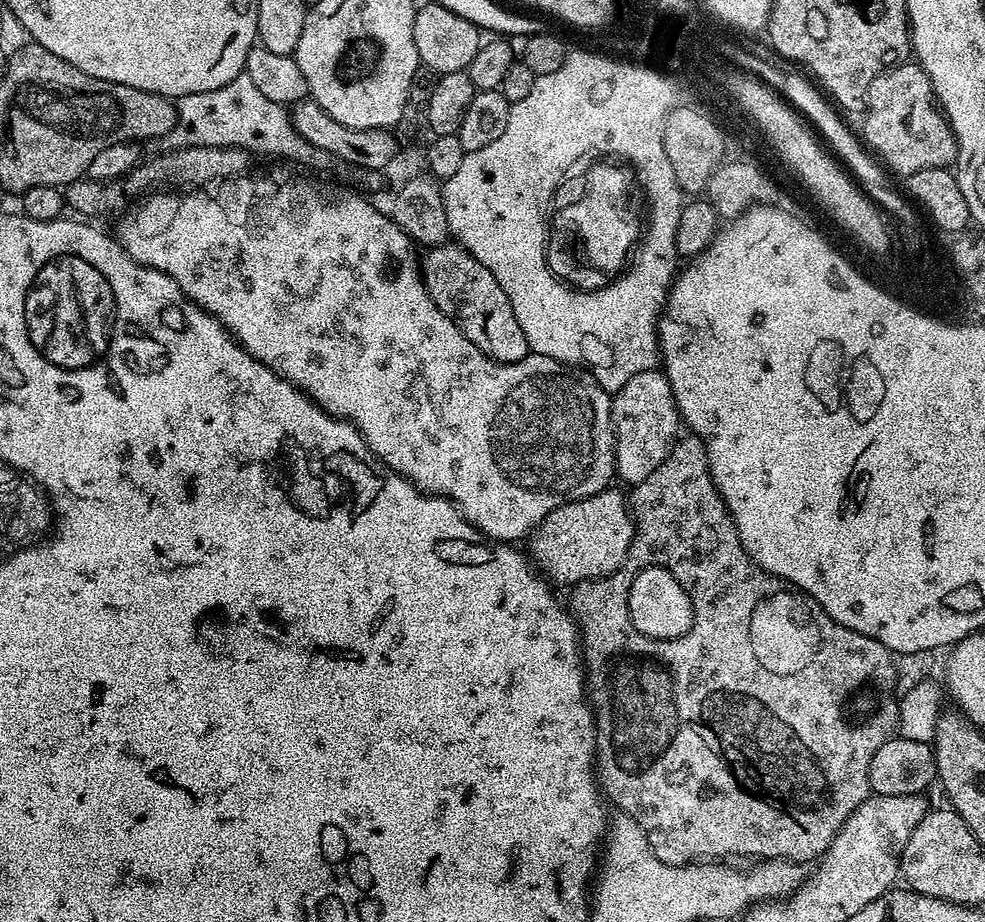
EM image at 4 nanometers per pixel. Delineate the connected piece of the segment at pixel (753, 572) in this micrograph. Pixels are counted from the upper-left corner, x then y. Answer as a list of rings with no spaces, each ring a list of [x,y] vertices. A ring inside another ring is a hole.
[[[681,435],[664,459],[664,464],[651,472],[642,483],[635,485],[631,492],[630,511],[636,533],[620,571],[615,573],[611,581],[613,590],[620,592],[619,596],[588,596],[589,585],[582,583],[575,585],[576,597],[572,600],[572,608],[570,604],[570,615],[576,621],[580,637],[586,699],[596,722],[594,766],[598,771],[599,787],[609,801],[612,799],[620,807],[617,809],[623,815],[634,818],[634,822],[642,826],[654,854],[658,854],[658,858],[667,864],[695,864],[712,862],[717,858],[732,858],[728,856],[815,861],[824,855],[824,851],[836,837],[836,831],[844,825],[849,814],[863,800],[868,799],[870,758],[874,758],[874,750],[878,750],[882,742],[892,739],[897,731],[898,700],[895,695],[892,697],[892,687],[896,684],[893,653],[886,646],[882,646],[882,642],[834,622],[820,609],[820,604],[814,602],[814,598],[810,598],[793,584],[787,584],[782,578],[763,572],[753,560],[749,560],[738,538],[732,515],[728,513],[728,507],[724,505],[723,498],[714,486],[708,469],[708,448],[699,436]],[[637,565],[643,568],[664,567],[672,572],[693,606],[693,624],[688,633],[673,640],[652,640],[650,637],[640,640],[640,637],[631,635],[631,628],[625,619],[628,606],[624,593],[631,586]]]

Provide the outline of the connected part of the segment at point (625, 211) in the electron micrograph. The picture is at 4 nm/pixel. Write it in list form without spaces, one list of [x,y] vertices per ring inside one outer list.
[[[612,162],[596,164],[585,173],[584,197],[563,211],[562,218],[567,225],[574,226],[580,238],[588,244],[591,266],[607,272],[616,266],[620,270],[627,263],[640,234],[640,220],[637,220],[628,202],[630,184],[625,172]]]

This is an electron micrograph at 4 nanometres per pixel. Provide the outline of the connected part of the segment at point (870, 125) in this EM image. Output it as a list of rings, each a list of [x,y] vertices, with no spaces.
[[[915,62],[897,64],[876,76],[876,84],[872,84],[872,117],[863,120],[862,128],[865,145],[900,178],[923,168],[943,168],[955,161],[956,136],[936,103],[928,75]]]

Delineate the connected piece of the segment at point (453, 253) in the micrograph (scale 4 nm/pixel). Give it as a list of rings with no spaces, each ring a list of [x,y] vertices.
[[[455,242],[429,247],[424,254],[420,260],[420,275],[430,298],[434,298],[434,306],[445,312],[482,354],[500,364],[513,364],[530,355],[526,334],[522,334],[522,326],[518,326],[518,318],[514,318],[506,290],[498,286],[498,278],[494,278],[478,258]]]

